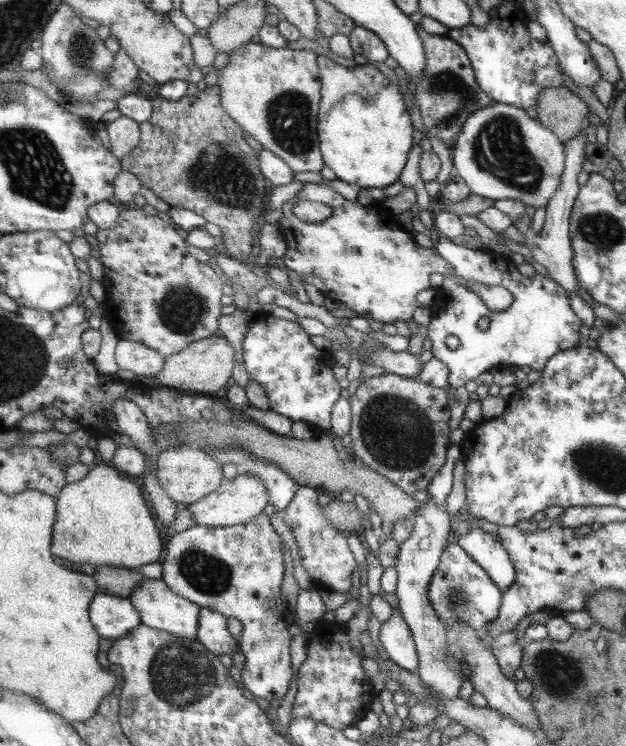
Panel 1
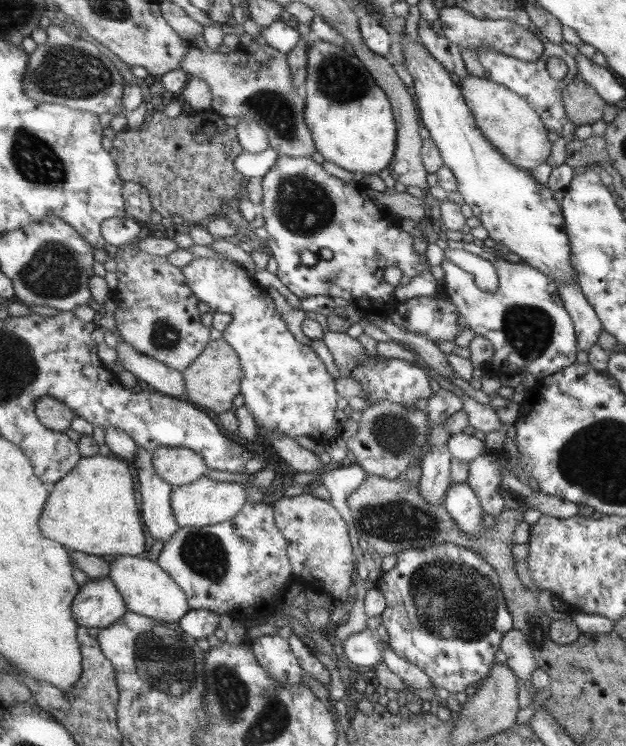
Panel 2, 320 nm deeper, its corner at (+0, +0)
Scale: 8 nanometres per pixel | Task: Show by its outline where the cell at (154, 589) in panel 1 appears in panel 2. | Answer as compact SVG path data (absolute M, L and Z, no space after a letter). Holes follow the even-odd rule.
M118 555L111 565L110 577L125 597L129 611L172 623L179 622L191 610L185 591L157 560L149 560L145 555Z

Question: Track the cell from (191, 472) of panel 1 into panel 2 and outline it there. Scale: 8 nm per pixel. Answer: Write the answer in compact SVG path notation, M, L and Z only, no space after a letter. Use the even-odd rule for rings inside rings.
M157 448L153 451L157 473L173 487L193 484L209 471L204 456L189 448Z

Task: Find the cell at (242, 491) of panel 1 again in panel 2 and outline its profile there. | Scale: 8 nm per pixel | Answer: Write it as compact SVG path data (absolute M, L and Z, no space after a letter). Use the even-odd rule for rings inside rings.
M201 478L193 484L178 486L172 492L172 509L180 528L204 527L235 519L238 512L247 504L245 485L235 482L219 482Z

